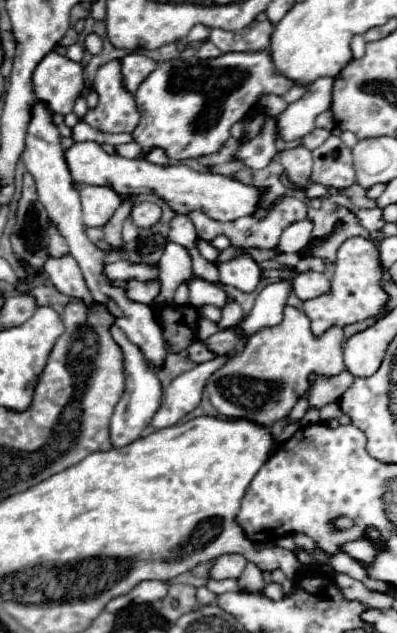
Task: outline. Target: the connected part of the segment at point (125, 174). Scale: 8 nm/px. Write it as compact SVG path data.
M92 141L74 143L72 149L66 151L66 161L74 181L80 185L110 187L118 195L158 195L178 215L202 211L218 221L234 221L246 215L254 215L266 193L266 189L260 189L256 185L246 185L232 177L210 171L200 173L186 165L160 167L146 159L124 159L120 155L108 155L98 143Z

